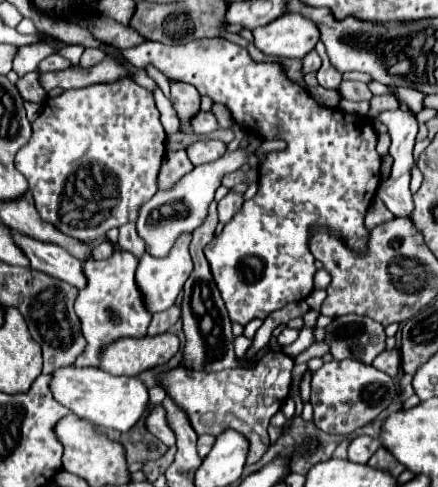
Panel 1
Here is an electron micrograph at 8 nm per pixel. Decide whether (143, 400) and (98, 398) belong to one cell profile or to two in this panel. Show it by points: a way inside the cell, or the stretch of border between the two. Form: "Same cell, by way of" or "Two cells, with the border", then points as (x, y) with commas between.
Same cell, by way of (120, 396)

